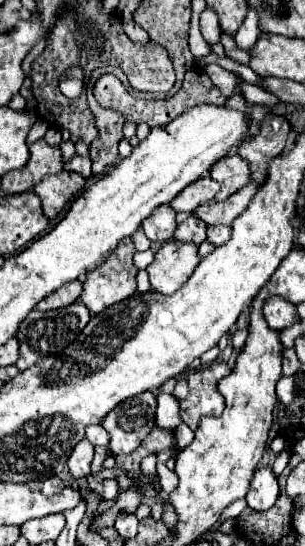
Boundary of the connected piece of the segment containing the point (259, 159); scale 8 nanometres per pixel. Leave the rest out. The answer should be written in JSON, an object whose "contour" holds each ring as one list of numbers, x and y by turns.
{"contour":[[267,116,259,132,249,138,241,148,239,156,251,164,251,172,267,174,269,162,283,152,289,136,289,122,283,116]]}

